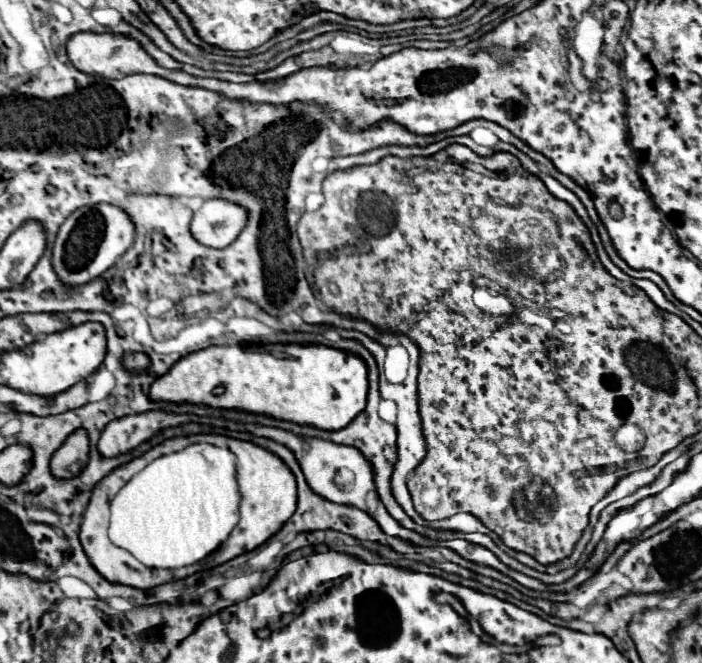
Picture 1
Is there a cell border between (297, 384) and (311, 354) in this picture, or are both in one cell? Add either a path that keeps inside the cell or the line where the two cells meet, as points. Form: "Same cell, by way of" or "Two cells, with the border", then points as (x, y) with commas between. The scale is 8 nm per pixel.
Same cell, by way of (303, 370)

